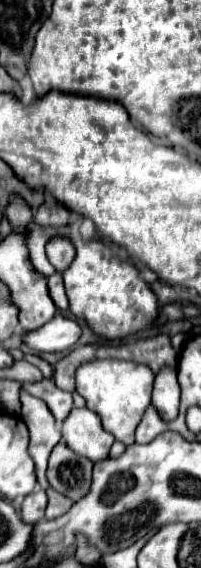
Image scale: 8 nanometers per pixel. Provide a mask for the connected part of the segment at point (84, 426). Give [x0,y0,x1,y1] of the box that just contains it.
[62,409,114,463]

